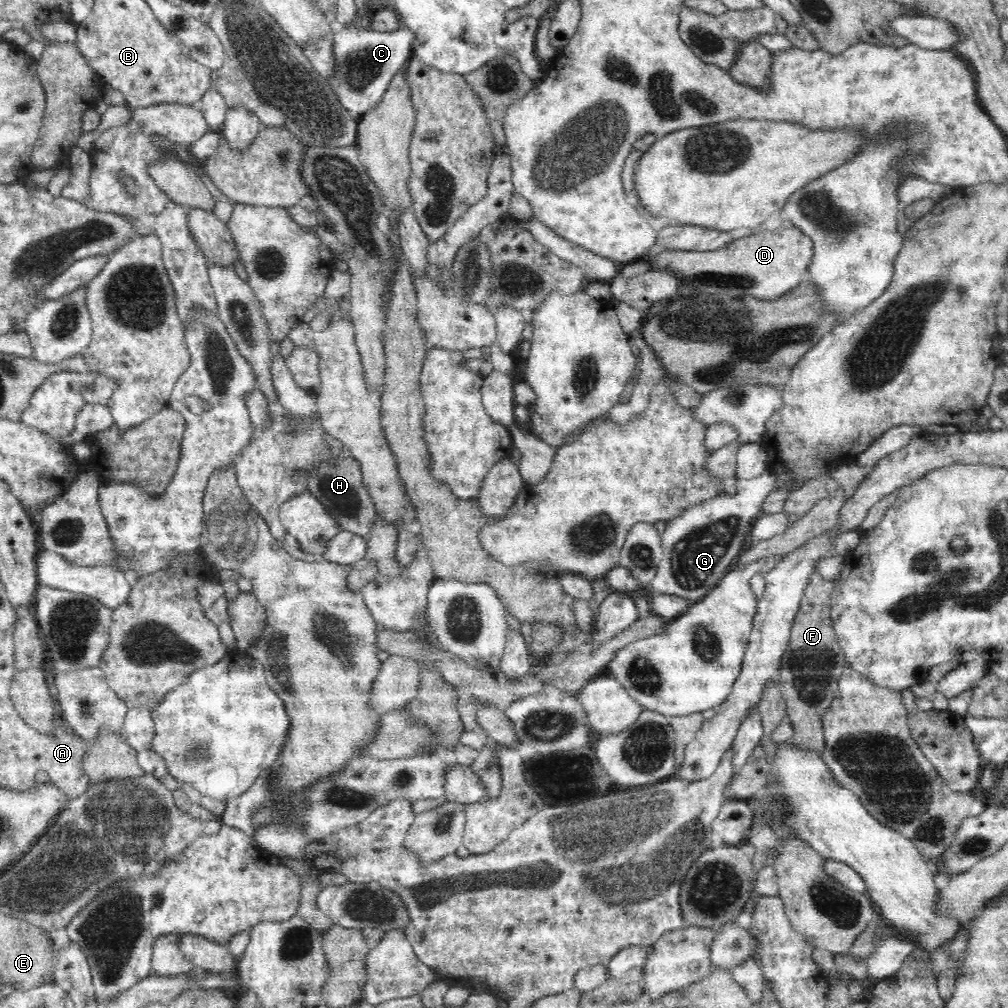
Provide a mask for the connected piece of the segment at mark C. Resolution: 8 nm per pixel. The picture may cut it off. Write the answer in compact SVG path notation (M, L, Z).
M352 24L346 28L337 27L332 38L334 74L329 84L350 114L363 116L372 110L374 104L379 104L391 80L406 68L409 58L413 56L415 34L404 26L390 32L376 32Z

